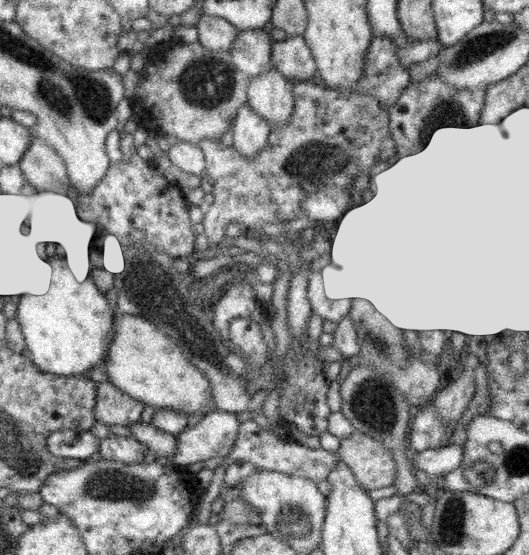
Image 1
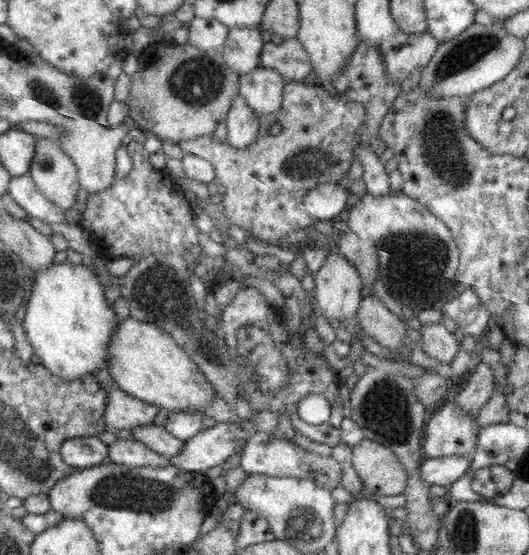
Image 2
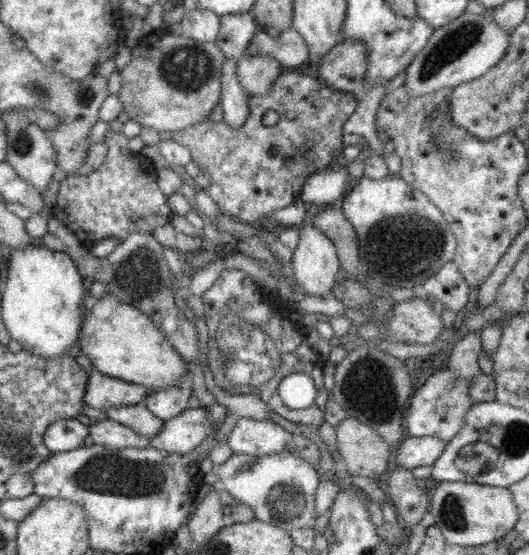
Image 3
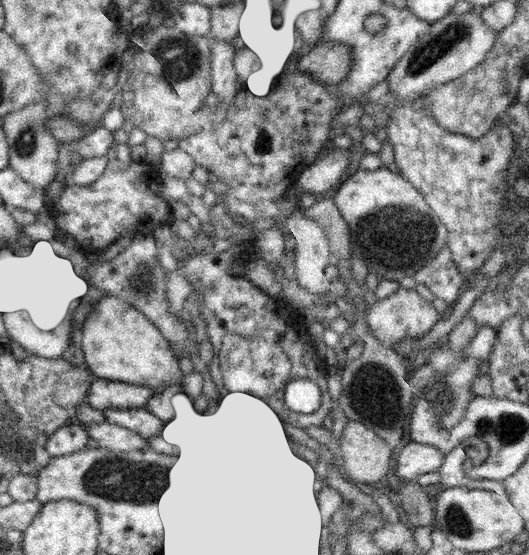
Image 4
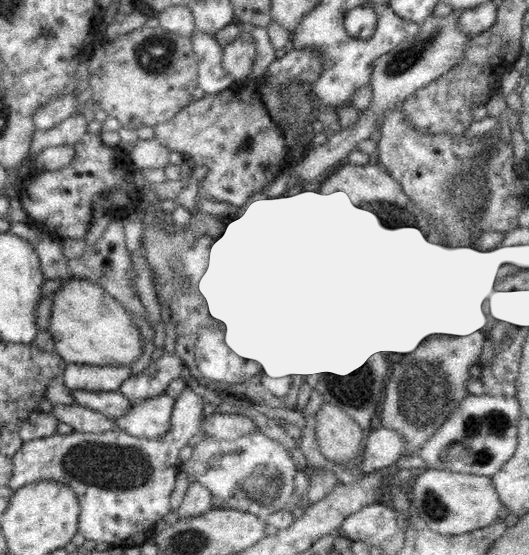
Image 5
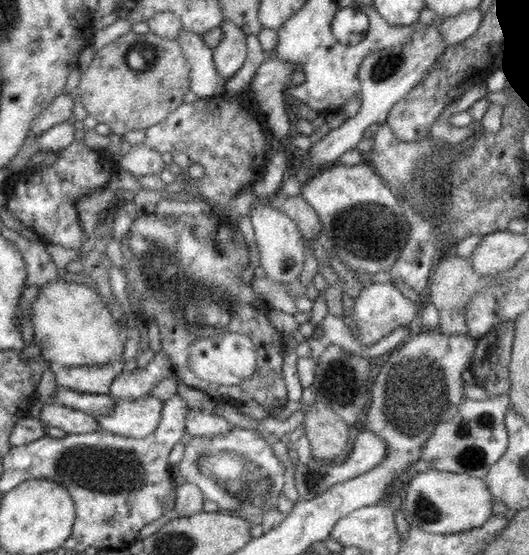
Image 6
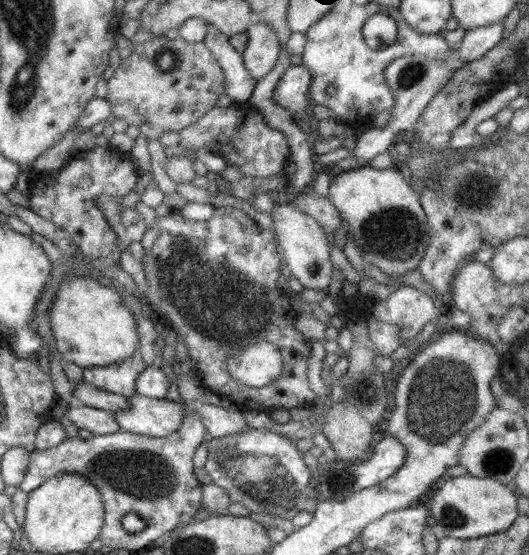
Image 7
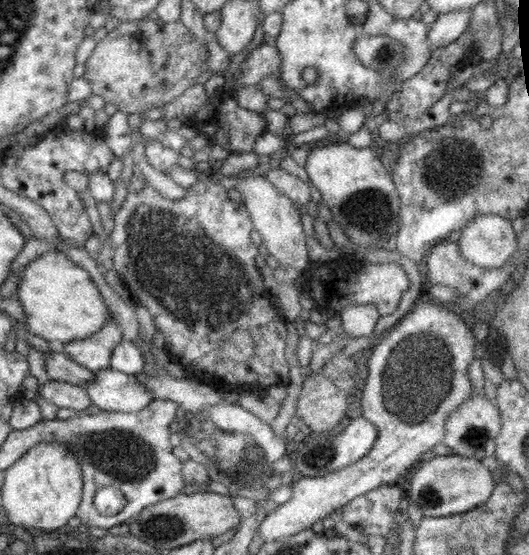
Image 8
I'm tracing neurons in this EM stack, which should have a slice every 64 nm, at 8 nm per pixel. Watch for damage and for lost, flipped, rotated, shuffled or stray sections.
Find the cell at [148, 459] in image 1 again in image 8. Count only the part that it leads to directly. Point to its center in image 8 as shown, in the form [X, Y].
[62, 396]

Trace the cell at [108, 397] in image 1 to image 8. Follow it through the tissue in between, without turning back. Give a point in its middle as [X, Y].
[94, 354]

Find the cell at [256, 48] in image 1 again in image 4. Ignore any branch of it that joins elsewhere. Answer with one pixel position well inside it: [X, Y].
[225, 22]

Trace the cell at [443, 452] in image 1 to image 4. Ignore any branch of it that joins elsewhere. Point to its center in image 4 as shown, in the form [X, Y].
[414, 459]

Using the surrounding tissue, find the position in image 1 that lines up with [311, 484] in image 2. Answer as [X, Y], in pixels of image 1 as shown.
[298, 475]

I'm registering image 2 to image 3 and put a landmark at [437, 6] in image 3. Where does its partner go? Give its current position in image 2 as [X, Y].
[442, 20]

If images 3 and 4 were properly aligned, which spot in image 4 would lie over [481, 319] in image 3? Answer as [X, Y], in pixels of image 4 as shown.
[475, 313]

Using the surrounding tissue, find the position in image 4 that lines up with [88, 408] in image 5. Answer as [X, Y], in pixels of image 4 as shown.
[112, 421]

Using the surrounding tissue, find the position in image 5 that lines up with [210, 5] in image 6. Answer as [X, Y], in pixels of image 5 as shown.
[221, 1]

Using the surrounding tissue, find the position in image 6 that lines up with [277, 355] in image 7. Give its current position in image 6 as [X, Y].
[249, 350]

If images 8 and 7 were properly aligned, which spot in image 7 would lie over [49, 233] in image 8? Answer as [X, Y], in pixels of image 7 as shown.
[72, 254]

